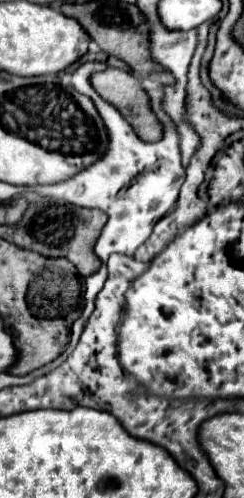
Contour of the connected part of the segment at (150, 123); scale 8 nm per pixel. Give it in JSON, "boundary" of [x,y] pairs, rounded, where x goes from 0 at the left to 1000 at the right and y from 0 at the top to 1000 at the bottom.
{"boundary":[[[430,139],[373,151],[373,171],[512,235],[578,283],[652,283],[660,251],[611,219],[602,187],[545,151],[504,139]]]}

